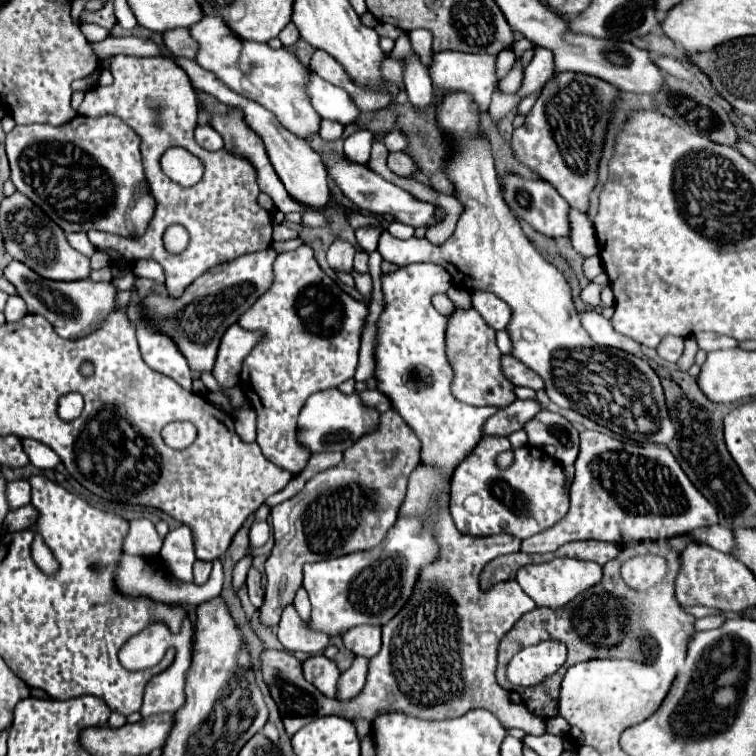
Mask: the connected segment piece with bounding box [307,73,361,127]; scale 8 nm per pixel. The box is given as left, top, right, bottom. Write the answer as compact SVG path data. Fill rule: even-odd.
M311 73L307 93L311 97L311 103L313 103L315 111L323 119L331 119L331 121L337 121L343 127L347 127L347 125L353 125L361 115L355 101L351 101L351 97L345 89L323 81L315 73Z

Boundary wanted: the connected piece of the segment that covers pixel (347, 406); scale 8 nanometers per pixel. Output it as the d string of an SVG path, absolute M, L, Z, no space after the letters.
M327 389L327 391L313 393L307 399L307 405L299 413L297 441L301 441L301 445L305 449L309 449L309 453L345 451L361 435L373 431L373 411L375 409L369 409L369 407L361 405L357 393L343 395L339 389Z

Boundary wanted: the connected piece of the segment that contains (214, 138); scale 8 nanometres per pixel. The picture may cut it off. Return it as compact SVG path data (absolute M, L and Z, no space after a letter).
M197 127L195 129L195 141L205 151L219 151L221 149L221 135L211 127Z

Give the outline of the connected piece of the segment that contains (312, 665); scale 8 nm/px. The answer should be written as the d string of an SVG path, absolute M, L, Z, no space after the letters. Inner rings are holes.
M313 655L303 663L303 675L325 697L337 697L337 677L341 675L337 663L325 655Z

